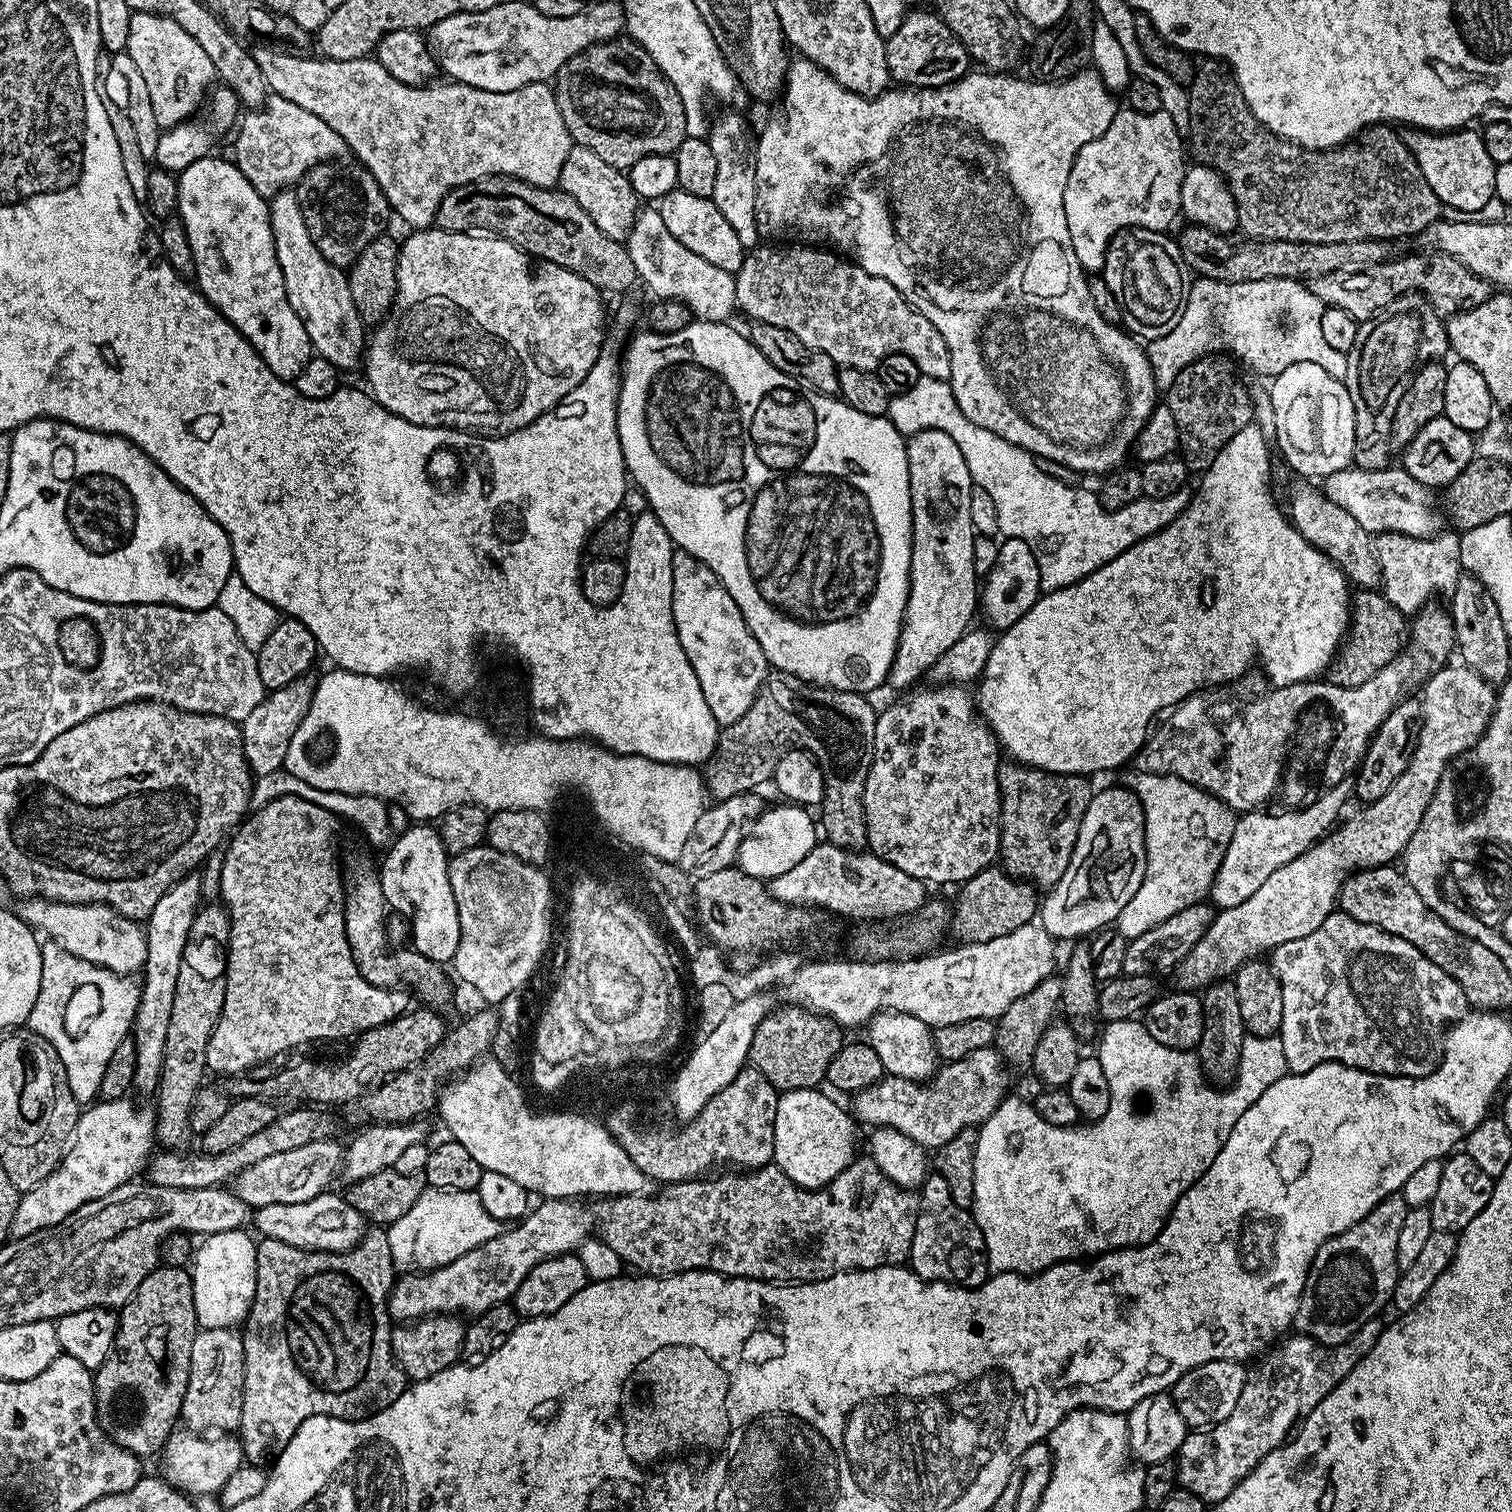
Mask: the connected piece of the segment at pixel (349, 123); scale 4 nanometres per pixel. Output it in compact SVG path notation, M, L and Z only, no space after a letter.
M276 46L260 47L264 48L255 49L254 55L262 74L265 76L267 91L294 102L294 106L302 106L302 110L310 110L310 114L322 118L322 122L326 122L326 126L330 126L330 130L334 130L334 134L341 136L348 143L351 155L356 155L353 157L363 164L370 174L374 174L382 194L388 200L389 209L393 213L397 212L409 224L409 229L419 230L433 227L436 223L438 206L442 202L442 198L446 198L446 194L450 194L450 190L475 180L484 180L488 176L513 176L515 180L521 180L530 186L538 186L539 188L555 188L559 185L562 165L566 162L566 154L570 154L574 141L572 135L566 130L566 122L562 122L562 110L558 110L556 93L547 83L527 84L518 90L510 90L509 92L478 90L474 86L466 86L455 82L443 82L444 84L432 82L427 86L403 84L398 82L398 78L391 76L375 58L362 60L315 58L316 60L311 60L310 57L304 56L308 54L297 54L295 51L281 50Z

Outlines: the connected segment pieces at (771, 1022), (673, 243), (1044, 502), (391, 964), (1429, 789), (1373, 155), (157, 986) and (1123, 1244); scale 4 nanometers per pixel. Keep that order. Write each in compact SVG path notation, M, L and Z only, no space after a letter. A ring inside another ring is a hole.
M799 1006L787 1007L780 1008L777 1012L776 1009L769 1011L768 1015L762 1018L748 1055L751 1067L760 1071L781 1093L823 1085L828 1075L830 1061L834 1058L834 1054L838 1054L838 1050L842 1050L846 1042L845 1029L835 1020Z
M644 206L639 209L626 243L639 283L644 283L653 292L653 297L681 300L697 320L724 322L732 311L737 311L735 275L718 270L718 266L706 262L706 258L698 258L698 254L686 250L686 246L682 246L682 242L666 230L659 207ZM652 252L656 253L652 256Z
M921 376L918 382L914 382L914 386L910 386L910 390L893 396L887 417L905 437L912 436L924 428L937 428L950 434L950 438L954 438L958 450L962 450L966 458L966 466L972 475L973 485L977 488L984 488L986 494L994 498L994 507L998 510L1000 532L1005 537L1024 540L1026 546L1030 546L1038 562L1041 593L1065 588L1094 574L1094 570L1106 566L1106 562L1118 558L1118 554L1130 550L1130 546L1134 546L1139 540L1150 538L1155 532L1162 530L1170 522L1174 522L1174 518L1178 518L1178 514L1186 510L1186 506L1193 497L1193 493L1187 487L1182 487L1166 498L1144 496L1138 502L1130 502L1130 506L1107 512L1100 505L1100 497L1097 493L1075 488L1046 474L1040 469L1037 457L1027 452L1025 448L1006 442L1006 438L990 430L982 430L982 426L974 426L974 422L970 422L970 418L966 418L966 414L958 410L958 402L952 393L951 383L946 380Z
M366 857L352 860L342 872L344 878L344 925L346 942L350 942L350 954L358 966L358 974L379 988L417 988L425 1005L440 1006L452 996L452 988L444 977L441 965L435 959L423 956L421 952L392 952L388 945L388 900L384 897L380 873Z
M1448 666L1437 667L1422 684L1424 696L1420 705L1424 721L1420 724L1420 737L1412 749L1406 770L1390 790L1386 790L1382 798L1364 806L1357 816L1333 827L1310 851L1274 870L1274 874L1270 874L1270 878L1266 878L1264 885L1250 894L1246 902L1219 909L1213 915L1206 934L1198 938L1190 954L1186 954L1174 969L1175 987L1179 991L1199 993L1215 980L1231 977L1246 961L1271 953L1273 948L1282 946L1282 942L1306 938L1306 934L1318 930L1318 926L1322 926L1337 907L1340 887L1353 872L1391 865L1395 861L1392 859L1403 853L1410 838L1414 838L1414 830L1418 830L1440 781L1446 776L1448 763L1459 752L1475 749L1492 721L1492 711L1496 709L1497 689L1473 668L1444 667Z
M1215 58L1203 62L1205 64L1197 67L1192 83L1187 85L1190 126L1186 140L1191 155L1192 152L1196 155L1195 163L1204 164L1220 173L1230 186L1240 219L1238 228L1243 235L1252 236L1255 240L1319 244L1363 240L1396 242L1399 236L1419 237L1431 224L1441 219L1442 205L1438 194L1430 190L1426 174L1422 174L1414 154L1406 142L1402 142L1400 132L1395 127L1374 124L1355 137L1354 142L1323 150L1283 140L1254 118L1229 65Z
M188 873L158 898L145 923L147 956L144 959L140 985L140 1000L132 1026L135 1042L135 1085L148 1094L153 1093L160 1080L160 1070L165 1058L167 1027L173 1009L174 989L178 982L182 951L190 934L191 923L201 907L201 880L199 873Z
M1139 1019L1119 1020L1107 1022L1103 1025L1102 1035L1099 1037L1100 1049L1098 1055L1102 1062L1102 1070L1106 1070L1106 1082L1110 1082L1110 1110L1099 1120L1085 1123L1083 1126L1059 1128L1050 1126L1037 1114L1035 1107L1024 1100L1019 1100L1015 1094L1004 1097L1002 1103L990 1114L990 1118L979 1125L976 1150L974 1158L973 1198L970 1209L976 1217L978 1226L982 1230L982 1238L986 1242L988 1266L993 1273L1018 1272L1021 1274L1035 1274L1044 1269L1061 1264L1064 1260L1083 1261L1085 1258L1101 1256L1103 1252L1114 1252L1117 1248L1135 1248L1149 1242L1164 1228L1172 1207L1182 1198L1184 1191L1191 1186L1212 1165L1214 1158L1222 1150L1226 1138L1230 1138L1230 1130L1234 1130L1234 1122L1242 1118L1242 1114L1253 1102L1274 1082L1289 1075L1286 1054L1282 1050L1279 1035L1274 1036L1249 1036L1245 1035L1244 1045L1240 1060L1236 1063L1236 1078L1230 1086L1221 1090L1213 1086L1200 1069L1200 1062L1195 1051L1174 1050L1170 1046L1162 1046L1162 1042L1154 1042L1150 1034L1144 1029Z

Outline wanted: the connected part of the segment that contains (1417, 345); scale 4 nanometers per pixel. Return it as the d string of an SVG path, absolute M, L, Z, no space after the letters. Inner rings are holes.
M1407 292L1390 306L1386 306L1376 316L1360 324L1356 341L1352 349L1346 353L1348 365L1343 382L1348 387L1350 402L1354 402L1354 454L1352 464L1362 470L1382 470L1389 467L1388 456L1393 455L1390 446L1390 430L1394 422L1394 410L1398 410L1398 402L1402 402L1402 394L1410 386L1416 371L1422 364L1431 364L1441 359L1440 355L1449 351L1448 329L1445 321L1440 321L1436 313L1437 305L1429 297L1419 292Z

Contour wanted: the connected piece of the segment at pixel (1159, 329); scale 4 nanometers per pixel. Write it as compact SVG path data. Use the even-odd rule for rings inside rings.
M1125 228L1108 243L1108 253L1104 255L1102 277L1117 298L1118 306L1123 316L1123 327L1131 335L1141 341L1157 340L1174 326L1178 326L1178 318L1182 318L1184 301L1188 299L1190 287L1190 269L1182 258L1182 250L1175 239L1172 240L1164 232L1155 232L1145 228Z

